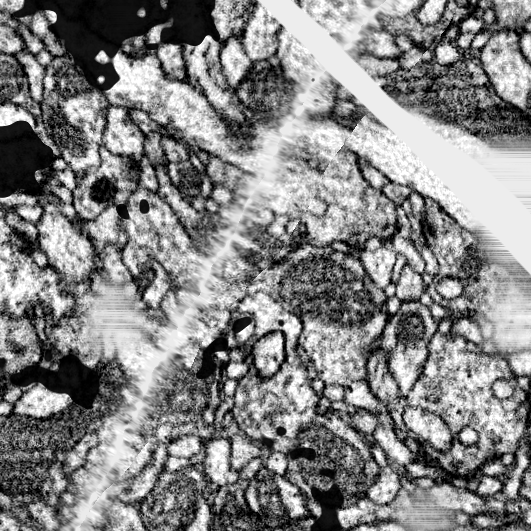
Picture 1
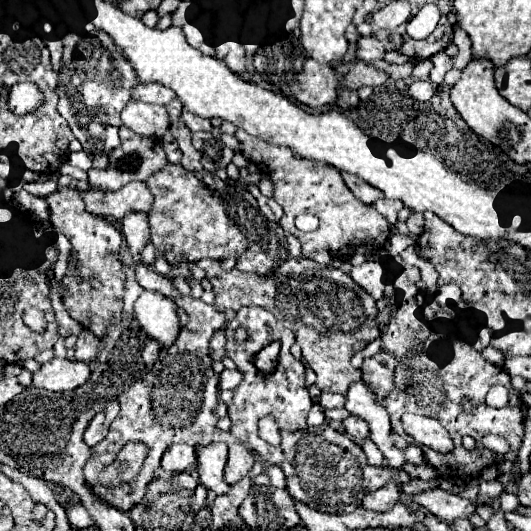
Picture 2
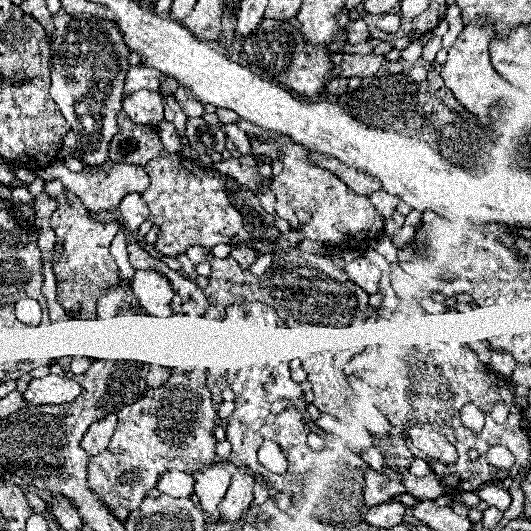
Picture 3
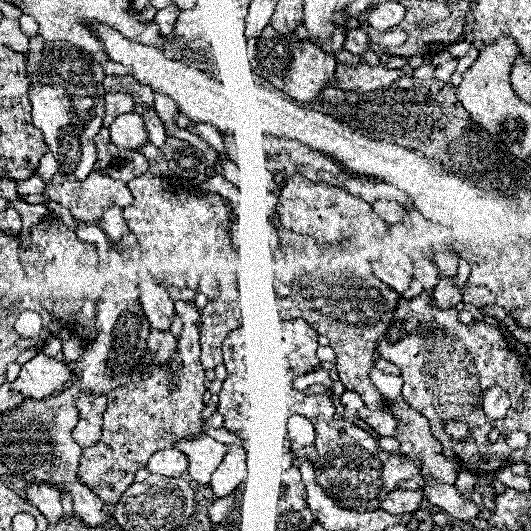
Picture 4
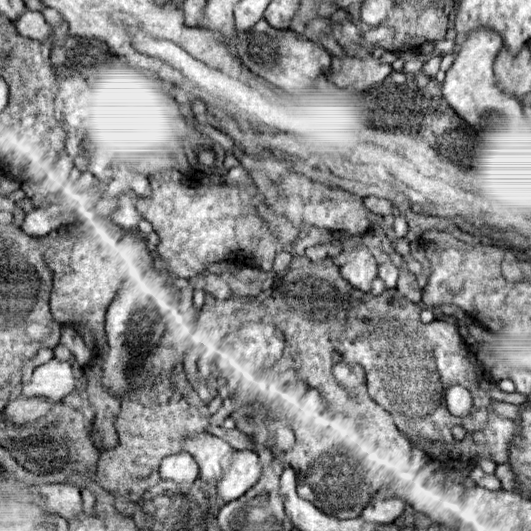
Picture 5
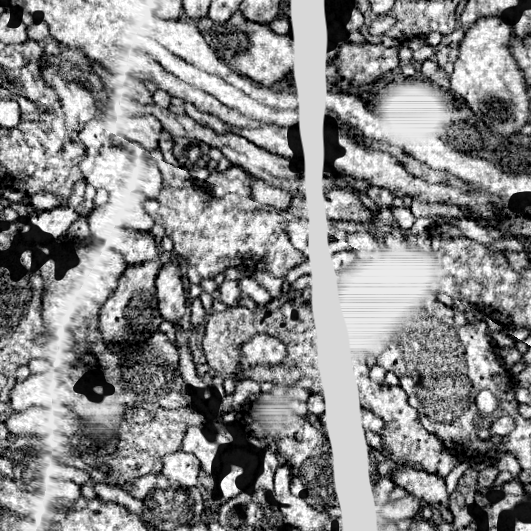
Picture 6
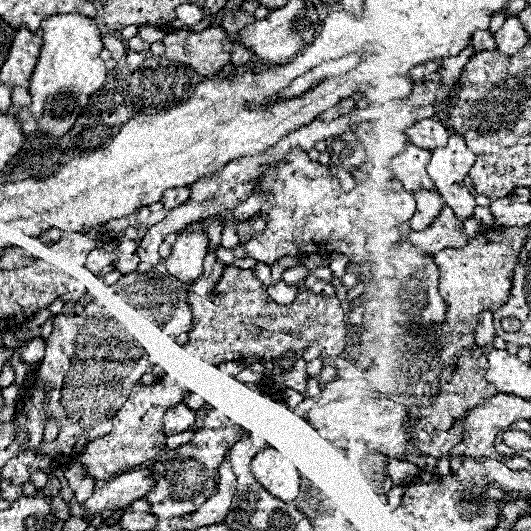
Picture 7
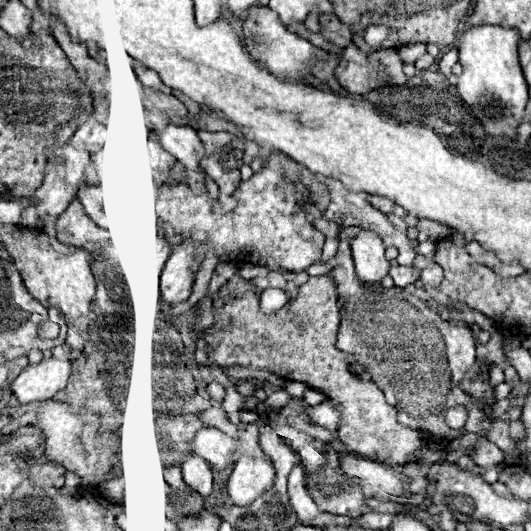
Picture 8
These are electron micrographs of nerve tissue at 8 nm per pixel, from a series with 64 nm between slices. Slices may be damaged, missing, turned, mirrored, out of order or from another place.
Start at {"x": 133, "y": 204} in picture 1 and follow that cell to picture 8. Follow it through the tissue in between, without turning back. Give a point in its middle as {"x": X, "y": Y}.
{"x": 273, "y": 221}

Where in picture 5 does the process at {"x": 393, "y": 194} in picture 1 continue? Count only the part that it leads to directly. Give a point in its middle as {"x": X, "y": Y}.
{"x": 381, "y": 207}

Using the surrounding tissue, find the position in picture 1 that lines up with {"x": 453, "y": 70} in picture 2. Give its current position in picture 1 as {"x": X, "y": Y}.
{"x": 480, "y": 35}

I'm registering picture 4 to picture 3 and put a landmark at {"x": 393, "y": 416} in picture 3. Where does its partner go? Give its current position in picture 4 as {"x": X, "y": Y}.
{"x": 418, "y": 404}

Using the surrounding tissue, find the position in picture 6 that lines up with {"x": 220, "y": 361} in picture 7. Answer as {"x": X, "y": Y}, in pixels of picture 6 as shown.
{"x": 306, "y": 388}

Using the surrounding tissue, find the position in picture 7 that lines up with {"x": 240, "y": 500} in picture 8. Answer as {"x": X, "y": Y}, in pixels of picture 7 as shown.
{"x": 288, "y": 498}

